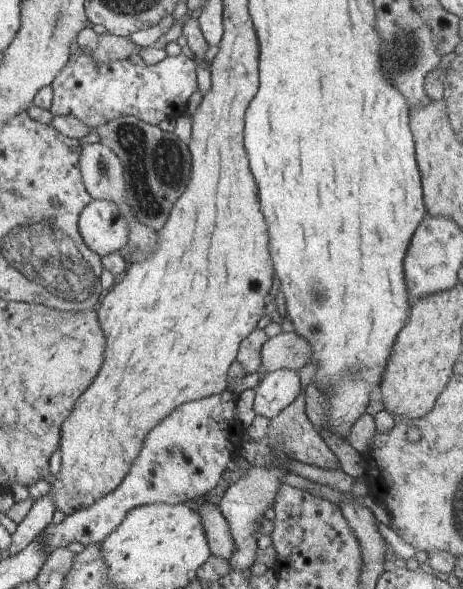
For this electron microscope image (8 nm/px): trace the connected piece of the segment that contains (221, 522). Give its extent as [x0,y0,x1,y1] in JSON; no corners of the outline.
[194,502,234,560]

